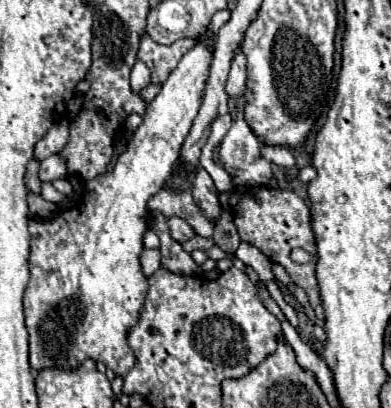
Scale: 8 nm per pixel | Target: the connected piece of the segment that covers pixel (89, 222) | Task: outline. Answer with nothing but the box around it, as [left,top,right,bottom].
[23,42,213,376]

